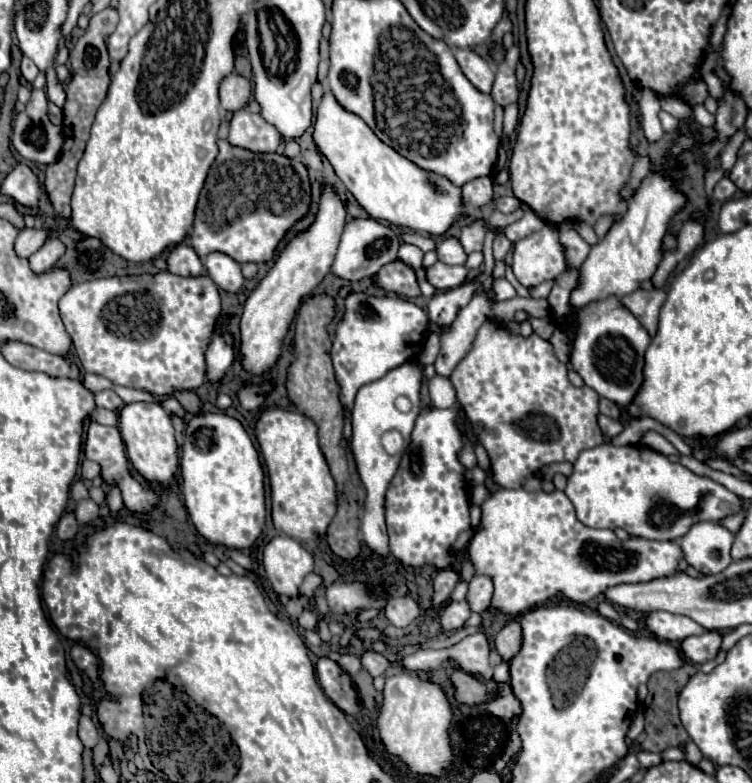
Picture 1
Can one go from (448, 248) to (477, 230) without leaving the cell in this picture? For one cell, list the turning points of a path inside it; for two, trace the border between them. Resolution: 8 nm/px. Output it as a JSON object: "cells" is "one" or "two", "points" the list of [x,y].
{"cells":"two","points":[[457,235],[457,238],[460,241],[460,246],[463,246],[463,249],[465,250],[465,253],[468,256]]}

